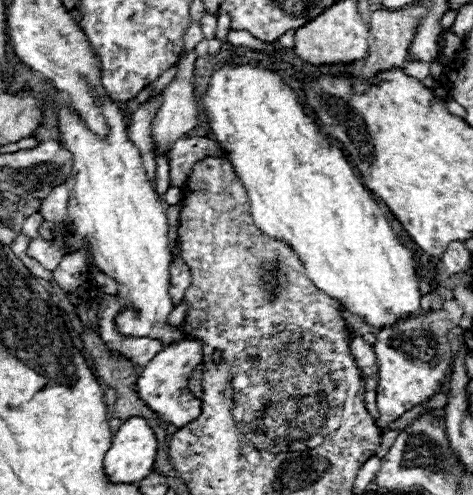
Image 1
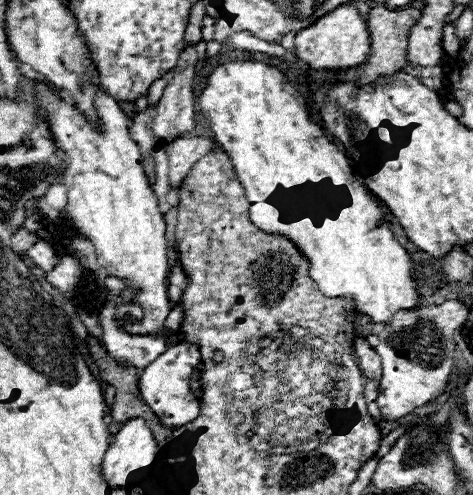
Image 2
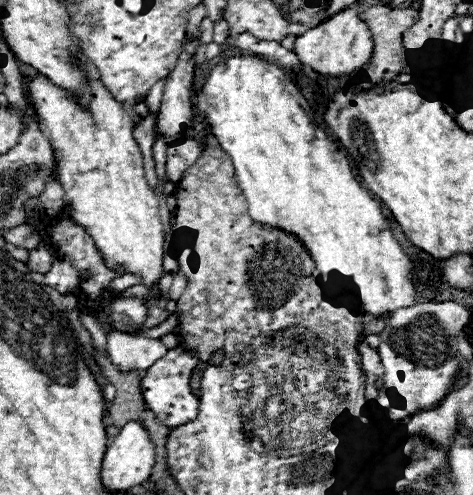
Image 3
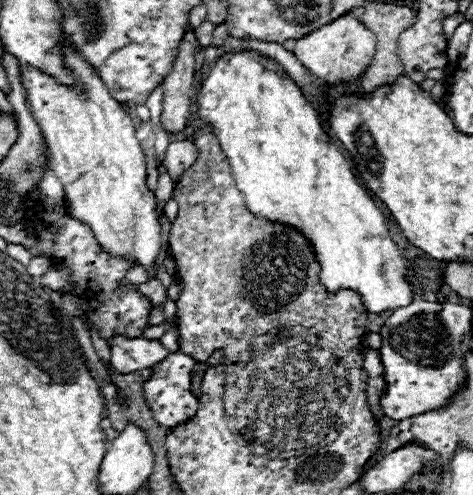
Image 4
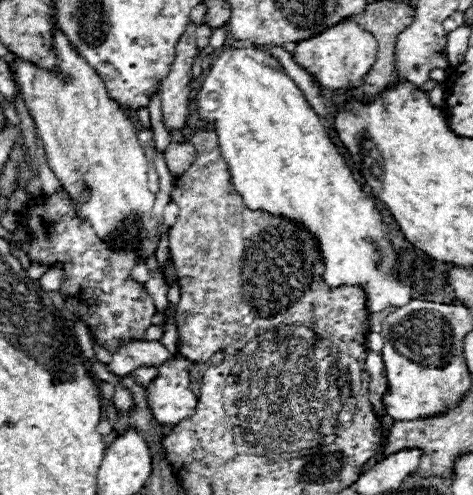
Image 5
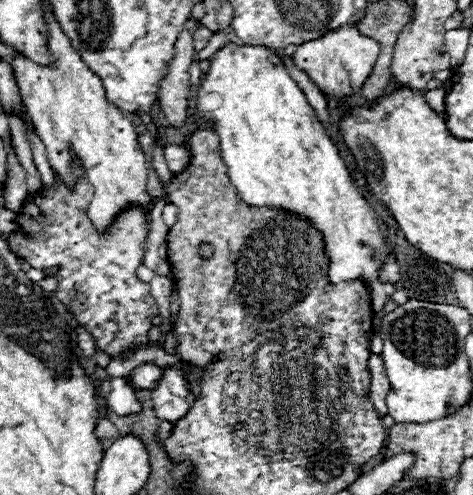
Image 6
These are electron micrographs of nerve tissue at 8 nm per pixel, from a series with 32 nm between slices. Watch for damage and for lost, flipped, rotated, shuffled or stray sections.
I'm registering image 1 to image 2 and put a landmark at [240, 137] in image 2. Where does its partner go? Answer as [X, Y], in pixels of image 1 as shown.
[240, 137]

